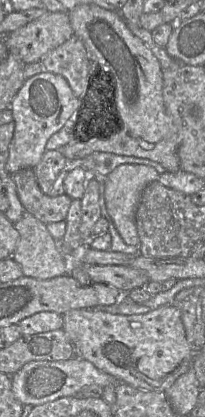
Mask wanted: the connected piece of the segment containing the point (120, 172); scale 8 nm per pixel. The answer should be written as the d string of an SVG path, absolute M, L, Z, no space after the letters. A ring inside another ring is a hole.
M123 164L105 179L104 198L108 215L123 241L140 248L136 212L143 190L161 174L143 164Z

